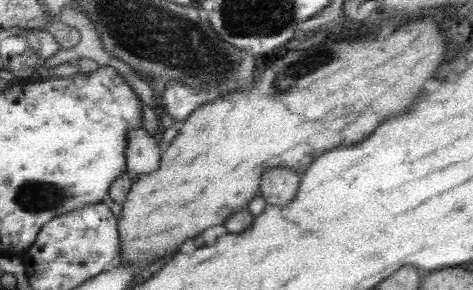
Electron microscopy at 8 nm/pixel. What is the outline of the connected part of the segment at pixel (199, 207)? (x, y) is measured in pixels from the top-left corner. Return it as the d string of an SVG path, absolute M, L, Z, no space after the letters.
M430 16L413 18L396 27L399 29L385 41L371 35L357 41L329 41L317 49L303 49L301 53L289 51L263 71L253 89L214 97L197 108L183 122L173 143L164 149L159 171L140 176L131 187L119 216L122 263L142 267L143 261L174 252L183 241L199 237L209 227L225 226L234 213L246 209L261 195L263 176L268 169L287 167L303 176L321 153L341 145L361 143L385 119L405 115L417 97L425 93L423 83L435 75L447 43Z

